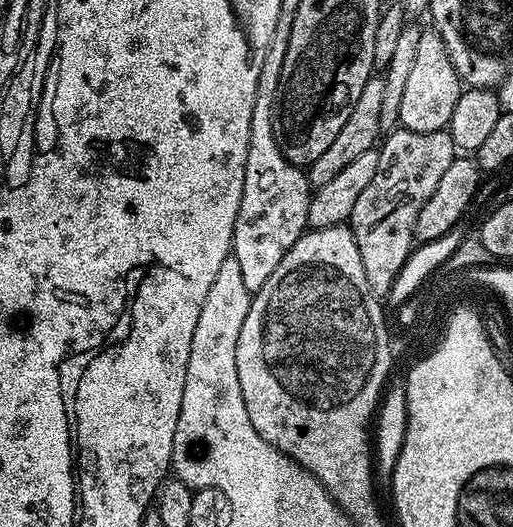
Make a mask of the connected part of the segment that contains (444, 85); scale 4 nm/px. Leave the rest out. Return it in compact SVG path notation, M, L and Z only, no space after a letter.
M427 29L413 43L413 66L405 81L405 93L401 93L399 127L413 133L429 134L444 130L453 117L461 84L455 72L456 60L445 49L445 41L433 29Z

